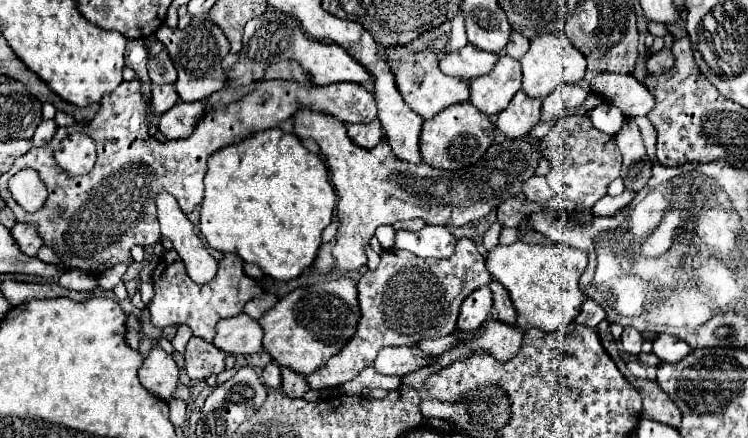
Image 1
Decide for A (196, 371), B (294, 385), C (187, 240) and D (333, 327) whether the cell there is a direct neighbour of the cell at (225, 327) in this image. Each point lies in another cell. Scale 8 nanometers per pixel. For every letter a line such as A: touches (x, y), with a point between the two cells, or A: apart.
A: touches (218, 348)
B: apart
C: apart
D: touches (263, 334)

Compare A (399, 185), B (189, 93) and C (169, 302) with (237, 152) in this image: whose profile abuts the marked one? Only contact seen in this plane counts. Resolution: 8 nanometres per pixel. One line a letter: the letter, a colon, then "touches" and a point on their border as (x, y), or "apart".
A: touches (330, 182)
B: apart
C: touches (235, 254)

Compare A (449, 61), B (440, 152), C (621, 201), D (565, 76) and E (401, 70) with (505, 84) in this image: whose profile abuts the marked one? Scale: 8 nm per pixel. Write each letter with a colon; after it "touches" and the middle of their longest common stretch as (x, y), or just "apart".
A: touches (487, 72)
B: touches (479, 110)
C: apart
D: touches (521, 74)
E: touches (469, 92)

